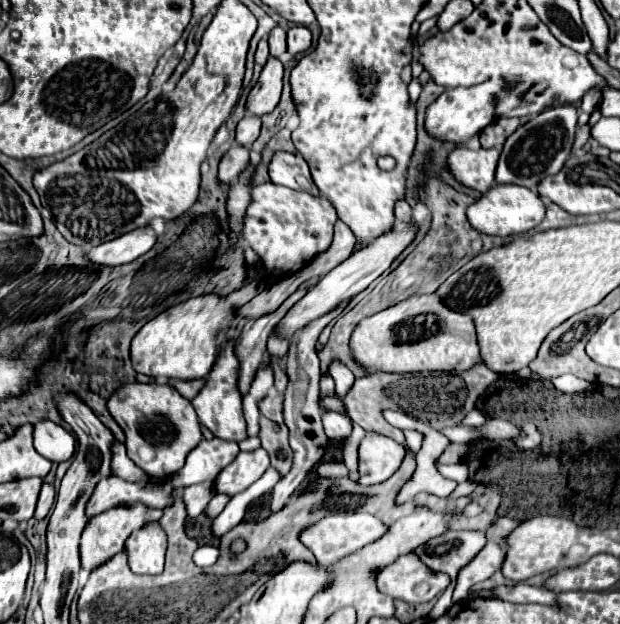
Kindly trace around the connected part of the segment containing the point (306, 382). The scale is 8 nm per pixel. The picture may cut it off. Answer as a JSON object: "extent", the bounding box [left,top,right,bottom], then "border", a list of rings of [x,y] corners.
{"extent":[272,302,348,512],"border":[[[340,302],[338,306],[334,306],[334,310],[326,312],[322,318],[312,320],[310,324],[306,324],[306,328],[298,330],[292,340],[290,340],[290,348],[286,352],[286,374],[288,374],[288,386],[284,392],[284,424],[288,426],[288,440],[290,440],[290,448],[294,452],[294,460],[292,460],[292,468],[290,472],[274,486],[272,490],[272,512],[278,512],[286,506],[286,502],[290,500],[290,496],[294,494],[294,490],[300,486],[300,482],[306,478],[306,474],[322,460],[324,456],[324,448],[328,444],[328,438],[324,434],[322,428],[322,410],[318,408],[318,382],[320,382],[320,360],[316,354],[316,342],[320,332],[326,328],[328,322],[336,320],[342,310],[348,306],[348,302]]]}

